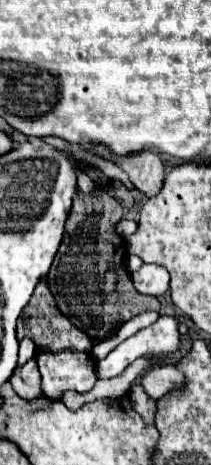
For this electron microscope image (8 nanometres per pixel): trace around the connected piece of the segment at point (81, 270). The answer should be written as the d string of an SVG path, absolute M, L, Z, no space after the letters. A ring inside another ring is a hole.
M98 185L98 195L82 195L74 197L72 213L66 221L66 231L62 245L54 257L50 273L46 277L46 285L50 287L58 309L70 321L76 321L78 329L82 329L92 339L104 339L108 333L116 329L118 323L124 323L132 315L138 315L146 309L160 311L160 303L156 297L140 295L130 275L124 267L126 261L126 241L116 233L116 223L122 219L122 205L108 195L104 185ZM116 265L116 289L106 295L104 293L104 273Z

